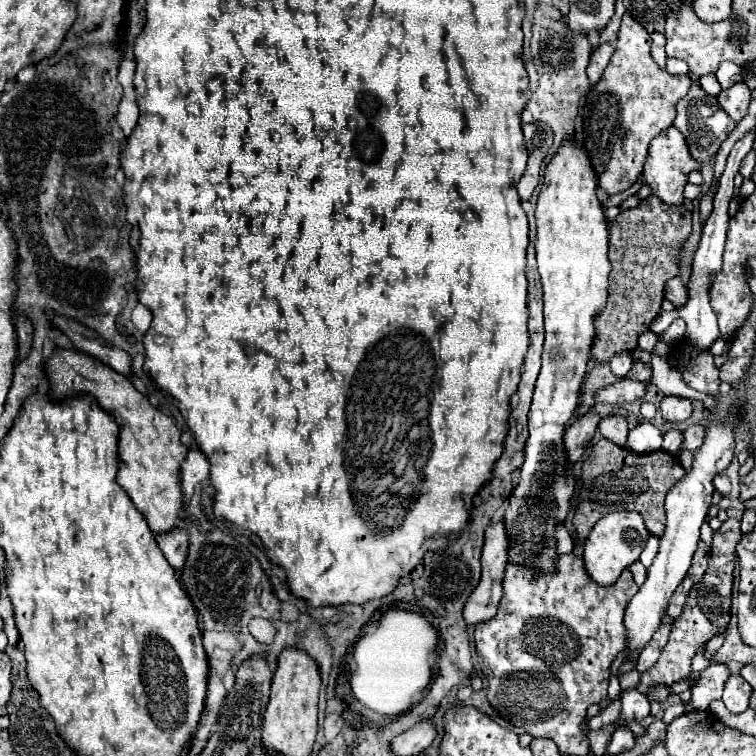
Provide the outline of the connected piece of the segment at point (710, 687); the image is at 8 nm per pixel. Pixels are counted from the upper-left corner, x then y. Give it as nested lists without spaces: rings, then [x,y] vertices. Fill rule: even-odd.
[[[712,663],[712,667],[706,667],[692,687],[690,703],[696,709],[706,709],[710,701],[722,697],[722,689],[728,677],[730,677],[730,669],[724,663]]]

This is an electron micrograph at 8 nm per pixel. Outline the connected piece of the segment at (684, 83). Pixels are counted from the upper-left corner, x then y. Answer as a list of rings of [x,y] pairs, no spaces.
[[[630,13],[622,17],[616,51],[598,83],[588,93],[588,103],[582,109],[578,141],[584,141],[586,151],[598,171],[598,199],[606,203],[610,195],[618,195],[634,185],[648,161],[650,141],[666,131],[674,121],[674,103],[690,89],[688,75],[670,75],[662,71],[650,57],[650,35],[634,21]]]

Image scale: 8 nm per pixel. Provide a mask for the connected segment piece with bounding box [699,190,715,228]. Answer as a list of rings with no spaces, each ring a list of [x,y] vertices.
[[[710,190],[702,196],[700,200],[699,213],[701,228],[703,227],[708,215],[712,212],[714,196],[715,192]]]

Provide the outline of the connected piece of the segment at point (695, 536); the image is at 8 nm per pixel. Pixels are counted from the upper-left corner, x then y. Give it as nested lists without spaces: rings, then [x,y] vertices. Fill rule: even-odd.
[[[728,417],[724,421],[724,425],[708,427],[704,445],[694,455],[692,471],[688,475],[684,475],[684,479],[680,483],[676,483],[666,497],[666,503],[664,503],[666,531],[660,537],[660,551],[658,551],[654,563],[648,567],[648,579],[638,589],[638,595],[634,595],[630,605],[626,607],[624,625],[626,625],[626,645],[628,647],[626,647],[624,661],[630,661],[632,657],[638,657],[644,651],[644,647],[652,639],[654,631],[660,627],[662,617],[666,615],[672,593],[676,591],[676,587],[682,583],[682,579],[686,577],[686,573],[690,569],[692,555],[700,541],[700,525],[706,519],[706,513],[708,513],[708,507],[712,501],[712,493],[714,493],[712,479],[728,467],[728,463],[732,461],[732,455],[734,455],[734,433],[732,433],[730,423],[732,423],[732,417]]]

